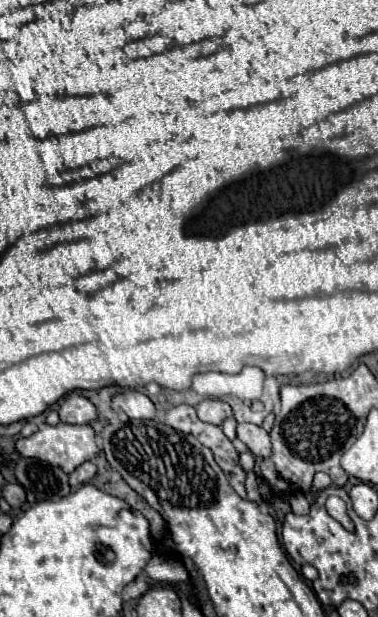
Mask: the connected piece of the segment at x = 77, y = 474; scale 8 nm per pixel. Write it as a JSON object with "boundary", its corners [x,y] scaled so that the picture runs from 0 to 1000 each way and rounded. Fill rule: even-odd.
{"boundary":[[[246,749],[214,752],[198,765],[183,768],[183,784],[188,784],[188,791],[209,791],[209,788],[225,784],[230,778],[241,778],[241,775],[251,771],[251,765],[257,765],[257,755],[251,755]]]}

